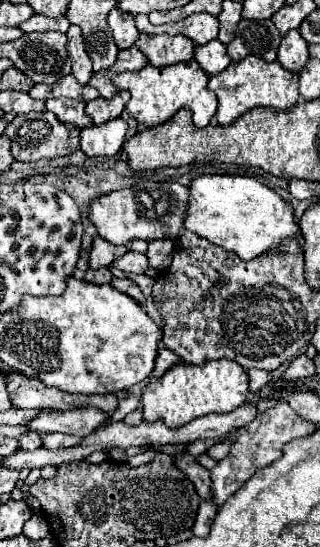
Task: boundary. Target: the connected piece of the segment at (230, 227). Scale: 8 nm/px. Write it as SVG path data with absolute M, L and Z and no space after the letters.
M199 175L189 185L189 211L185 229L205 237L207 241L237 253L249 261L265 251L279 249L283 241L297 239L301 229L295 221L293 205L281 199L273 189L259 183L255 177L245 175Z

